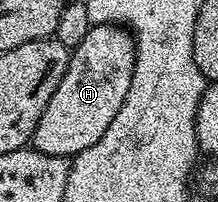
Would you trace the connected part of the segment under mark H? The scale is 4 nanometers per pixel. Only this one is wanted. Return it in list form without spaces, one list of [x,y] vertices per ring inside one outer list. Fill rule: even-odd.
[[[110,22],[92,25],[90,32],[86,32],[86,40],[69,53],[66,72],[32,133],[31,149],[71,160],[86,152],[86,148],[94,148],[102,140],[102,132],[118,116],[126,92],[130,92],[135,63],[136,39],[125,27]]]

